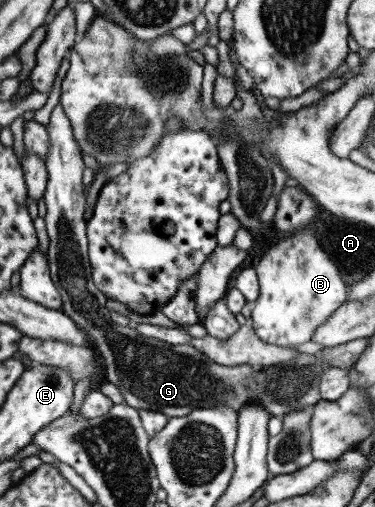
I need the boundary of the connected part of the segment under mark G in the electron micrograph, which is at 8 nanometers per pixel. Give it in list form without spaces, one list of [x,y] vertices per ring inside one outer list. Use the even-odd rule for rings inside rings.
[[[56,104],[50,113],[49,123],[46,125],[49,137],[48,148],[46,156],[43,158],[46,167],[46,186],[42,195],[46,209],[43,219],[48,239],[47,267],[49,267],[51,281],[62,301],[61,311],[90,337],[91,347],[97,352],[103,365],[104,381],[112,383],[119,390],[124,403],[136,410],[149,409],[163,413],[170,418],[181,417],[194,409],[205,409],[219,404],[231,406],[237,412],[242,405],[249,401],[255,402],[257,405],[264,405],[270,417],[281,418],[290,411],[312,406],[316,401],[319,401],[320,373],[330,366],[320,359],[319,351],[315,354],[301,353],[295,359],[290,359],[285,363],[267,365],[264,371],[263,366],[257,368],[249,364],[219,365],[211,361],[203,352],[199,353],[191,344],[168,345],[164,341],[137,333],[129,325],[117,326],[111,321],[109,311],[105,307],[106,297],[94,286],[87,259],[86,221],[82,216],[85,207],[85,189],[81,185],[84,167],[83,160],[81,160],[82,153],[73,139],[69,121],[65,117],[62,107]]]

